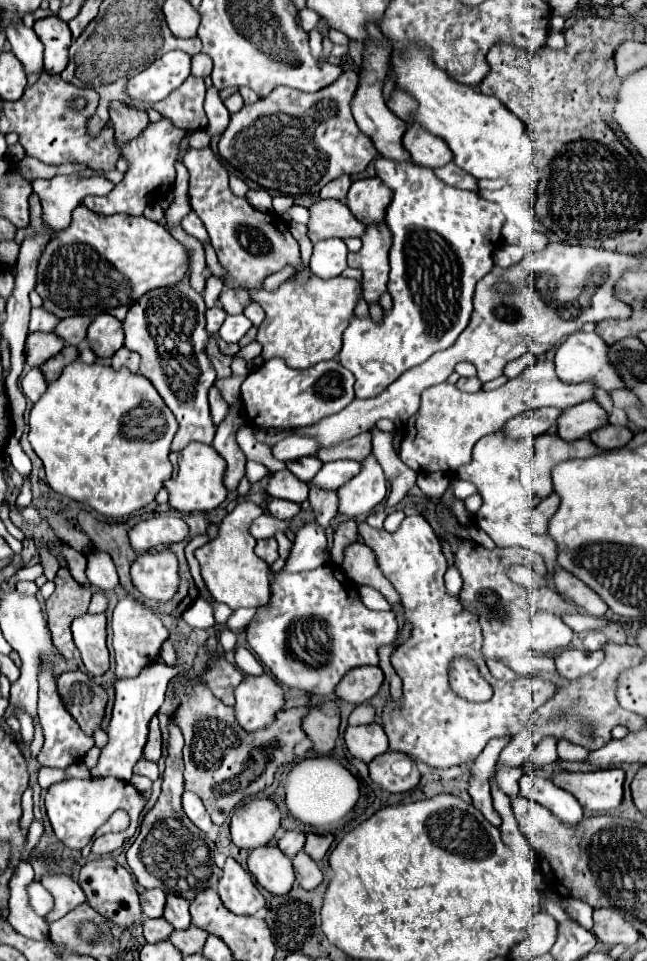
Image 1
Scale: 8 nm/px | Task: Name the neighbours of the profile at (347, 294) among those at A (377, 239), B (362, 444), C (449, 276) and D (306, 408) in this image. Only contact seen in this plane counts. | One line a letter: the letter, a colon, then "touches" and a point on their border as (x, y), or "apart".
A: touches (362, 288)
B: apart
C: touches (342, 335)
D: touches (299, 368)

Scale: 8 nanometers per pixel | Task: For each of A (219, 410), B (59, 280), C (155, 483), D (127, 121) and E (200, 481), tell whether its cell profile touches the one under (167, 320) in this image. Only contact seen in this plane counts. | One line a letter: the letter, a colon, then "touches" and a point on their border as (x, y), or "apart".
A: touches (209, 406)
B: touches (149, 291)
C: touches (165, 404)
D: apart
E: touches (192, 443)

